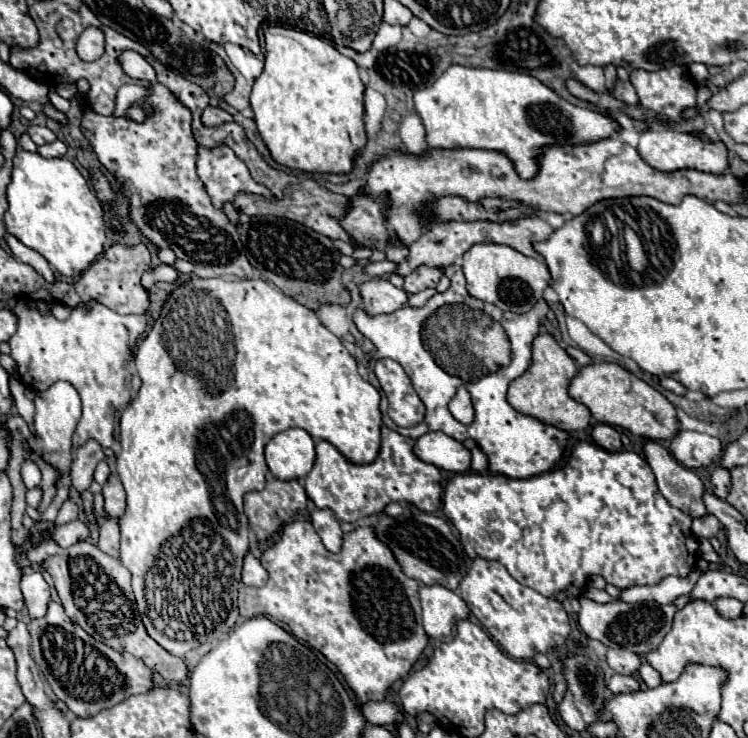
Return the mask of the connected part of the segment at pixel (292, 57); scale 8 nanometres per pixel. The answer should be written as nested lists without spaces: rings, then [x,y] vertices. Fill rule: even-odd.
[[[267,26],[263,34],[267,48],[265,70],[253,84],[251,108],[255,114],[257,130],[273,160],[291,170],[301,170],[309,174],[349,174],[359,152],[367,144],[367,132],[363,122],[365,84],[361,82],[357,64],[337,52],[331,44],[307,32],[283,26]]]

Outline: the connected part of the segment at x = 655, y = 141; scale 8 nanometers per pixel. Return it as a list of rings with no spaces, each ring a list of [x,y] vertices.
[[[649,128],[641,132],[639,146],[637,146],[641,158],[653,166],[655,170],[661,172],[673,172],[681,168],[695,168],[701,172],[711,172],[711,174],[723,174],[729,166],[727,160],[727,146],[719,140],[703,140],[695,132],[679,132],[673,128]]]

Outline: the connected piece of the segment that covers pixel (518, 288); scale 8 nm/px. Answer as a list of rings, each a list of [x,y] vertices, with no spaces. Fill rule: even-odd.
[[[473,244],[473,248],[463,254],[463,272],[469,294],[495,304],[503,312],[529,312],[543,298],[543,290],[551,286],[551,276],[543,262],[505,244]]]

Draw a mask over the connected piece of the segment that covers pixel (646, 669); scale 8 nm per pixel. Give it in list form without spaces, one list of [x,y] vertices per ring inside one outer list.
[[[643,660],[643,664],[641,664],[641,668],[639,668],[639,676],[643,678],[643,682],[649,686],[649,688],[657,688],[663,680],[661,680],[661,676],[659,676],[659,672],[649,664],[649,662],[645,662]]]

